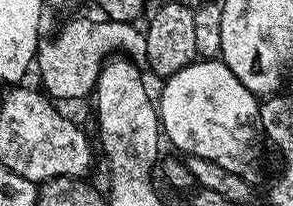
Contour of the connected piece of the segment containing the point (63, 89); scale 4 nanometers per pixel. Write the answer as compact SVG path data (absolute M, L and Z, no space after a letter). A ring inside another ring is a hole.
M83 17L69 22L55 37L38 42L35 69L39 71L46 94L59 99L79 99L96 90L98 74L112 53L122 53L139 65L146 64L144 32L133 23L115 22L103 17Z

